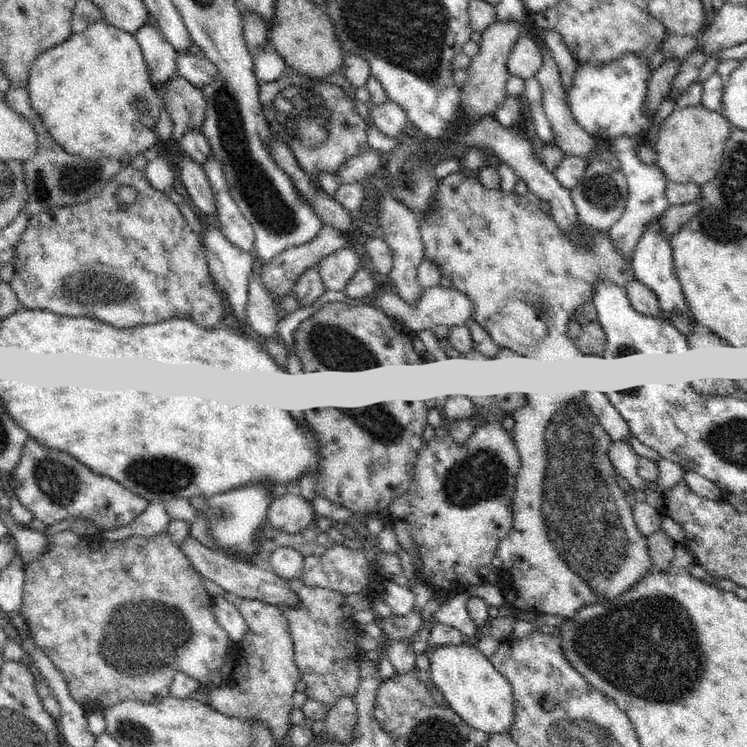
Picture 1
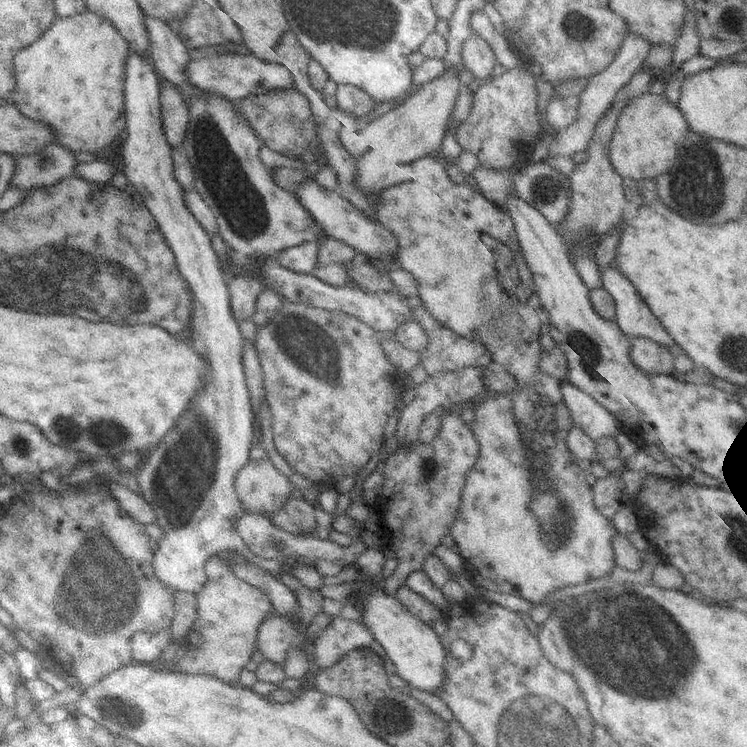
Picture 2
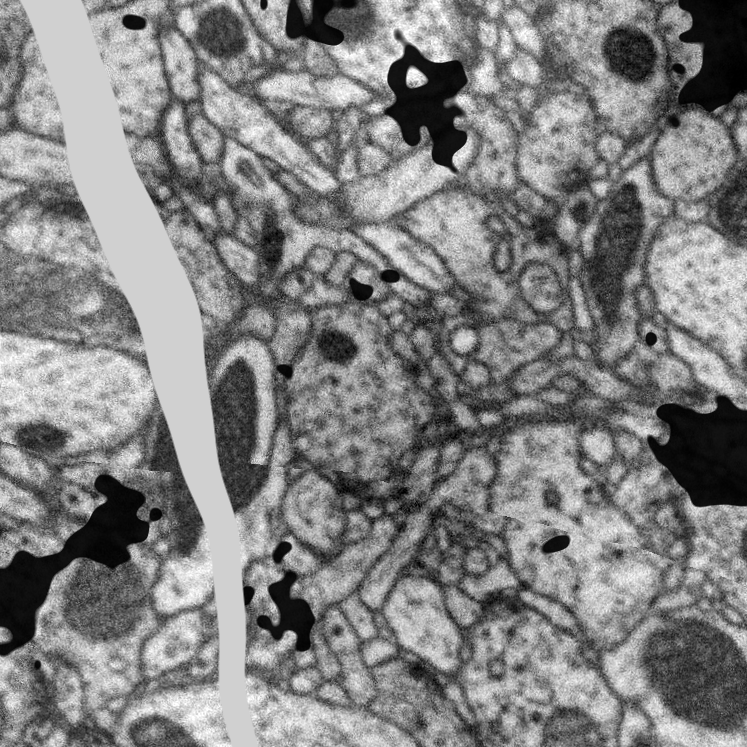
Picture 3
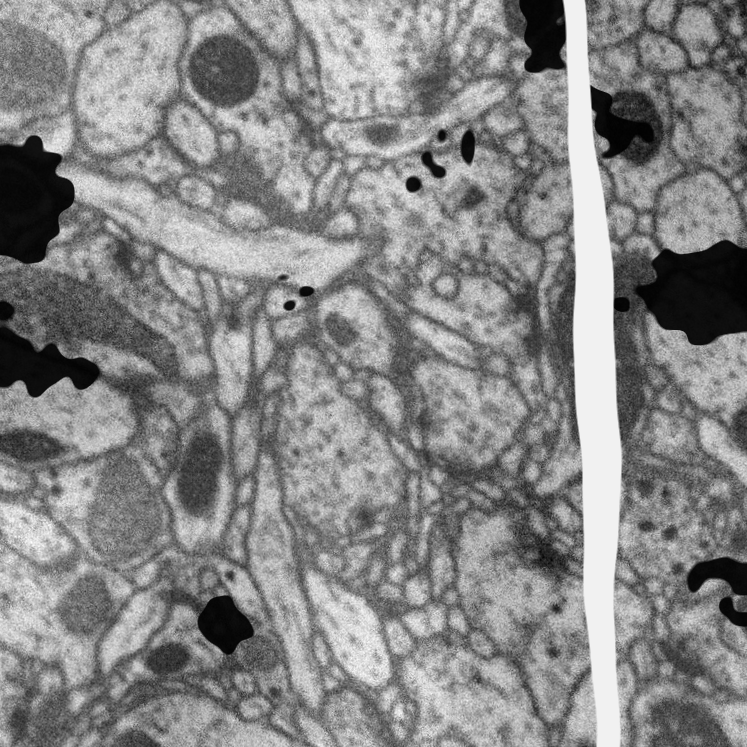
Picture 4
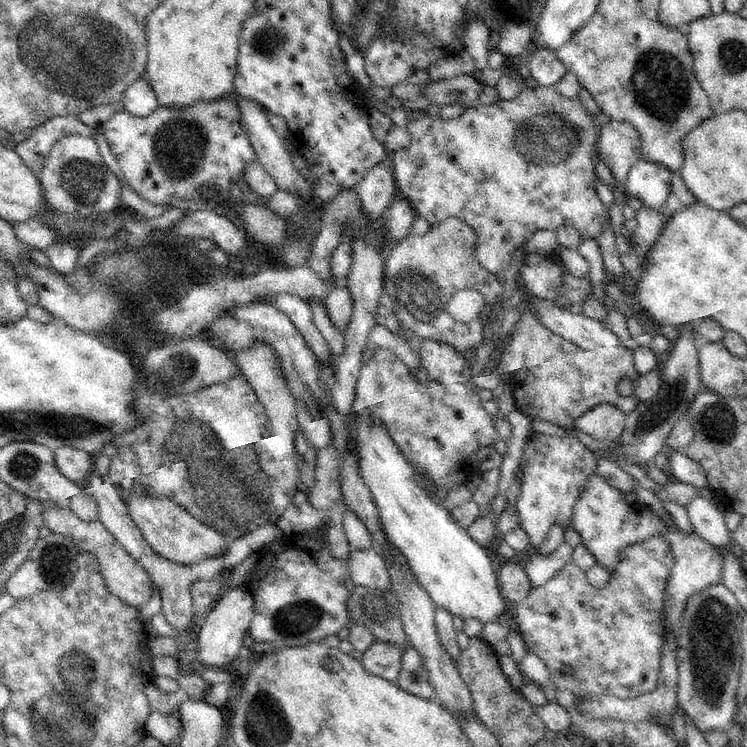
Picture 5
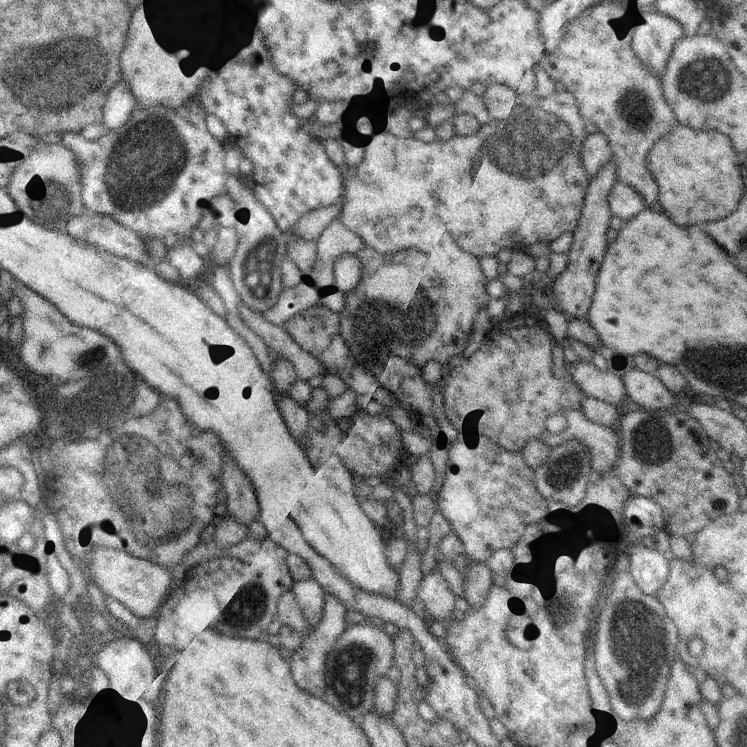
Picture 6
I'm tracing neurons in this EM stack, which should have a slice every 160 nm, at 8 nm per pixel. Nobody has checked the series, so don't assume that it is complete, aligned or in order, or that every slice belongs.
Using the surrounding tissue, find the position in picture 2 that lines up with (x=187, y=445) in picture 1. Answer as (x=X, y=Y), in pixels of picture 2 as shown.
(x=152, y=405)

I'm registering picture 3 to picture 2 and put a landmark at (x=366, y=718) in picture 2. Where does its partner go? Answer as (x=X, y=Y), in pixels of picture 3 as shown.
(x=404, y=728)

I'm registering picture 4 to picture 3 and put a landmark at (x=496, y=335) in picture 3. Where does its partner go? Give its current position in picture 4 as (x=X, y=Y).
(x=473, y=384)

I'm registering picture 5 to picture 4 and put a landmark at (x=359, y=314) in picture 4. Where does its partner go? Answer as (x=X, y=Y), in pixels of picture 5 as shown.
(x=428, y=271)

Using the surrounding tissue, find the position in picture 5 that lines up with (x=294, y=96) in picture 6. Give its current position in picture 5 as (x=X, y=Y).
(x=334, y=71)

